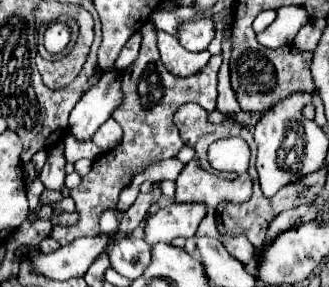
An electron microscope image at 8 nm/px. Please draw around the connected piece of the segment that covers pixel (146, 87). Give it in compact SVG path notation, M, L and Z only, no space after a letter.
M147 20L147 24L143 24L139 34L143 36L139 58L127 70L121 72L125 102L111 116L113 120L117 120L121 124L123 140L113 150L99 156L93 162L91 172L83 178L81 186L73 190L73 200L75 200L77 212L81 214L81 220L75 226L61 226L61 224L53 226L49 238L57 240L59 244L69 244L81 236L97 236L99 234L99 218L101 218L103 210L117 212L119 194L125 186L129 186L133 176L137 172L145 170L147 166L151 166L153 162L159 162L165 158L175 158L179 154L179 150L183 148L183 140L177 134L177 126L173 124L173 114L177 112L179 106L183 106L185 102L195 102L208 112L216 110L217 72L219 72L221 60L209 60L209 64L197 76L177 78L177 76L171 76L159 60L155 24L151 20Z

